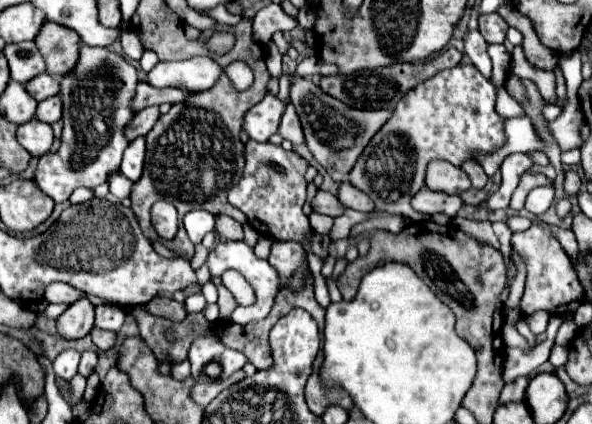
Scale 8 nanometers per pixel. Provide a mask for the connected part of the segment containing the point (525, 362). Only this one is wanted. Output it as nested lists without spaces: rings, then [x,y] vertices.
[[[552,315],[546,329],[546,341],[538,343],[532,351],[524,349],[506,349],[506,359],[504,359],[504,381],[510,383],[518,375],[530,375],[536,367],[540,367],[544,361],[548,361],[550,351],[554,344],[556,332],[563,323],[565,317]]]

